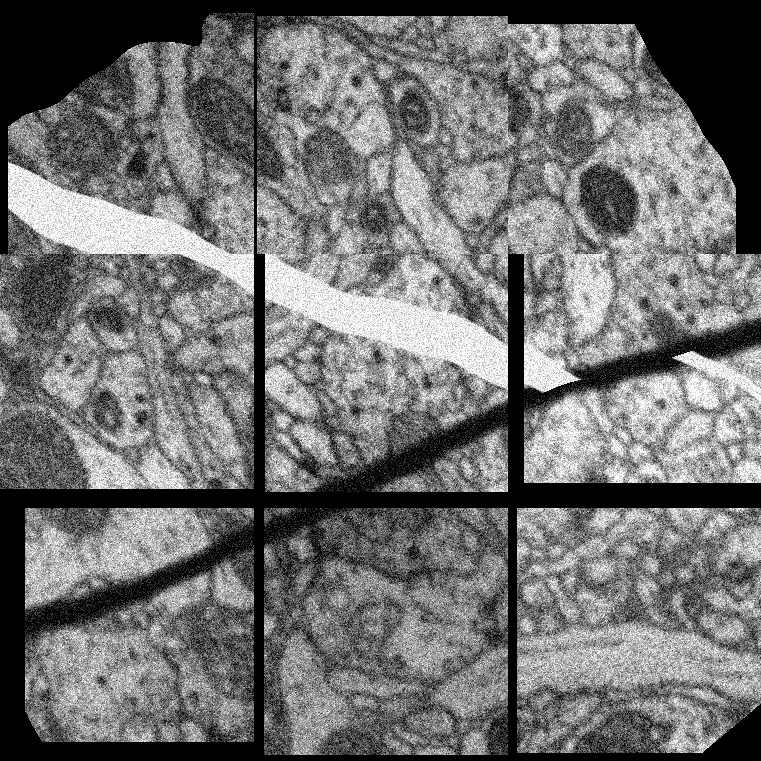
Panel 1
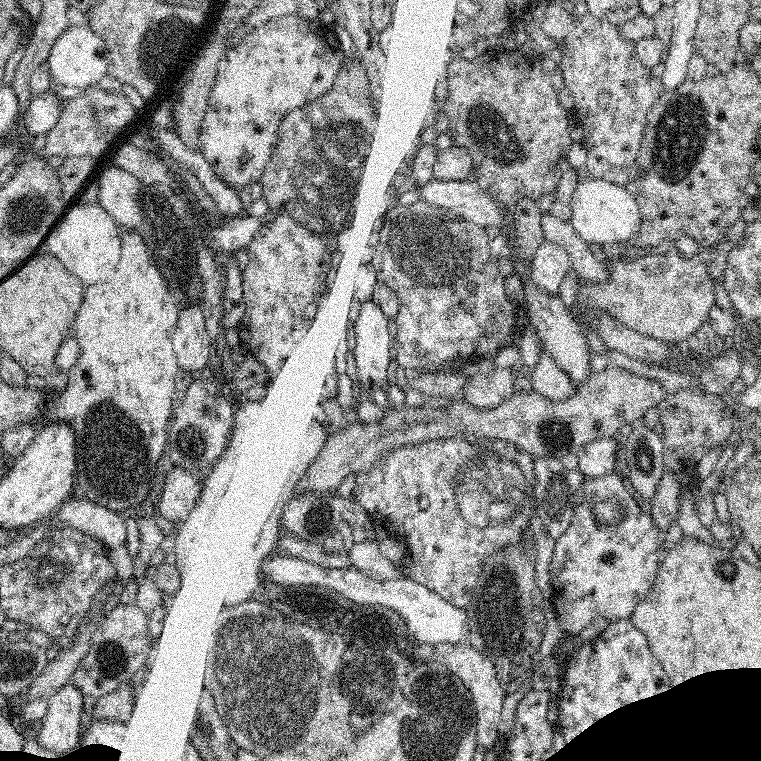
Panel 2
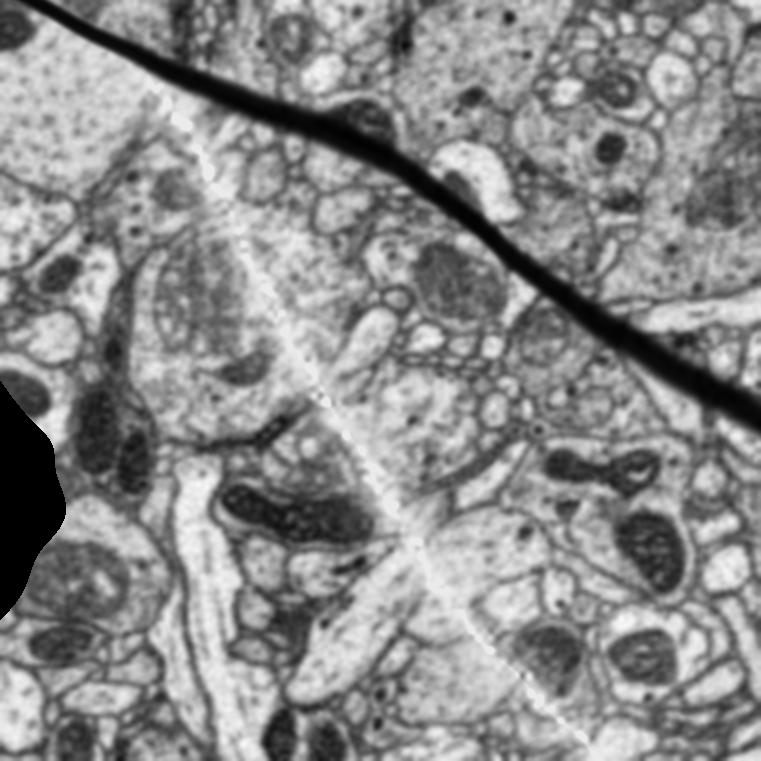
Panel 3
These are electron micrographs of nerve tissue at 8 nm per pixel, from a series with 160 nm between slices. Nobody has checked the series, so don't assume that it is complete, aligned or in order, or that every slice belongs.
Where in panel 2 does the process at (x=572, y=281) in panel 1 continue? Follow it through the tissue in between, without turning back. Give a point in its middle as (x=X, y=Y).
(x=604, y=215)

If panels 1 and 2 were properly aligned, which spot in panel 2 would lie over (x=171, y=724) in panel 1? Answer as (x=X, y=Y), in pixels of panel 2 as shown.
(x=23, y=183)

